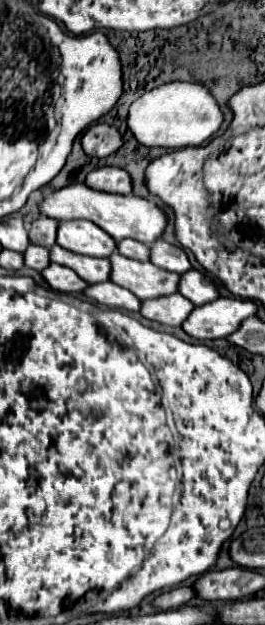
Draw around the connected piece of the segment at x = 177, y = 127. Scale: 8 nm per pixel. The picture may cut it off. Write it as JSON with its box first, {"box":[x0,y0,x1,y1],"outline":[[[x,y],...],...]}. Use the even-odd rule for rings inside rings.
{"box":[127,81,225,149],"outline":[[[173,81],[155,87],[143,97],[139,97],[129,107],[127,123],[141,145],[183,149],[183,147],[199,147],[207,143],[221,129],[223,119],[225,115],[209,89],[205,89],[199,83]]]}

